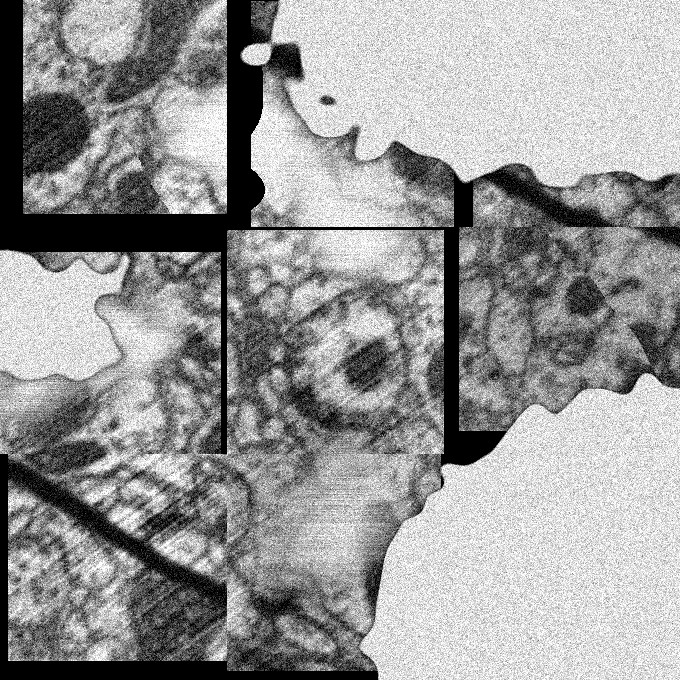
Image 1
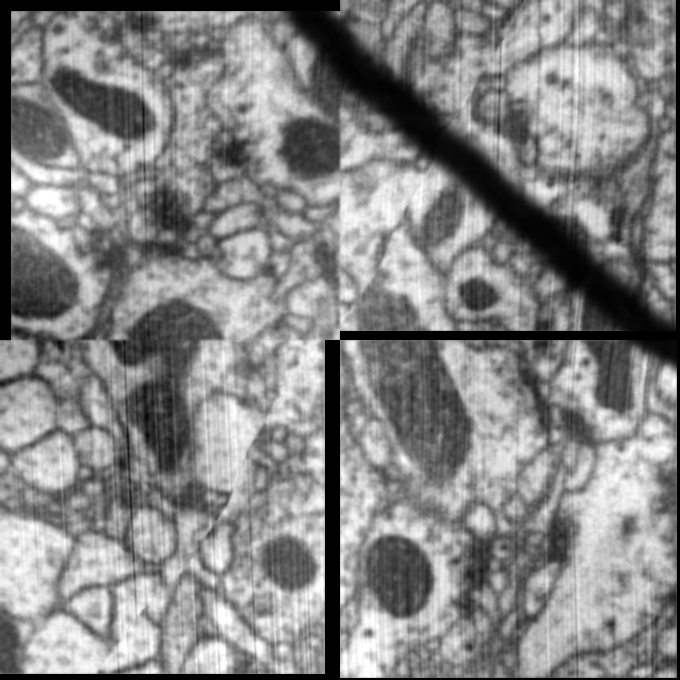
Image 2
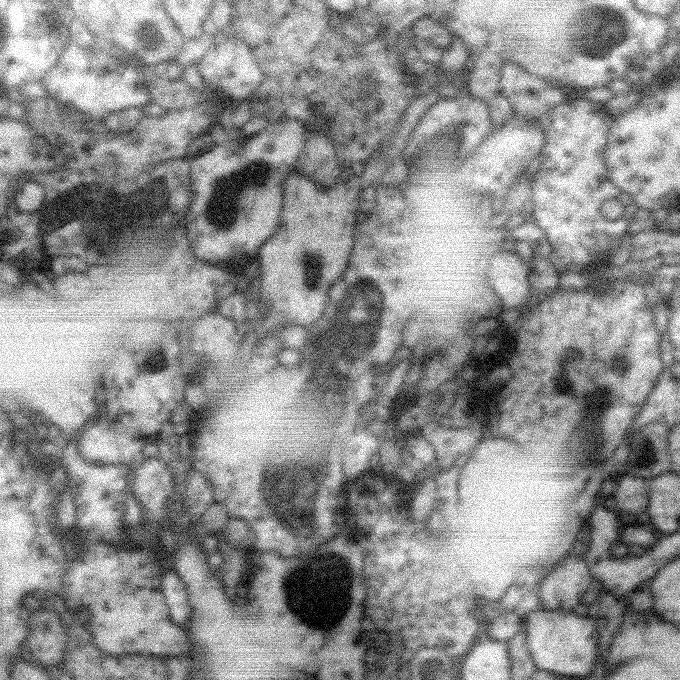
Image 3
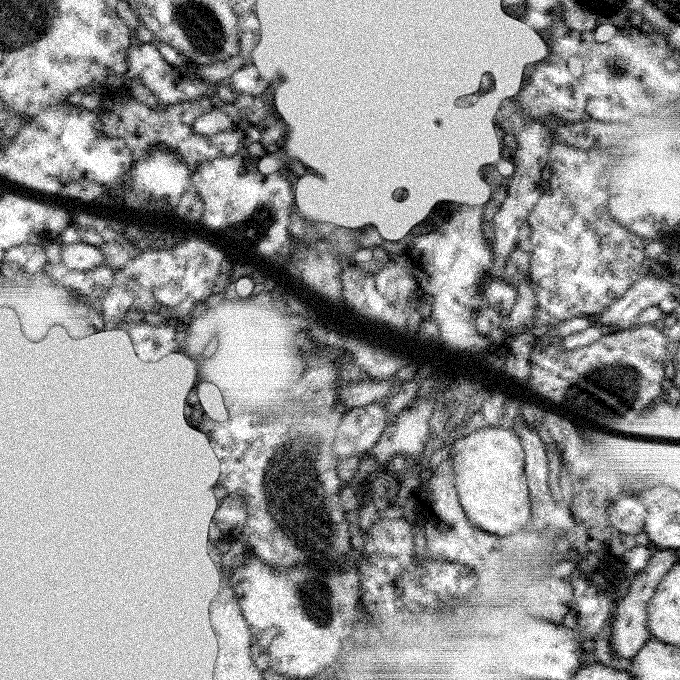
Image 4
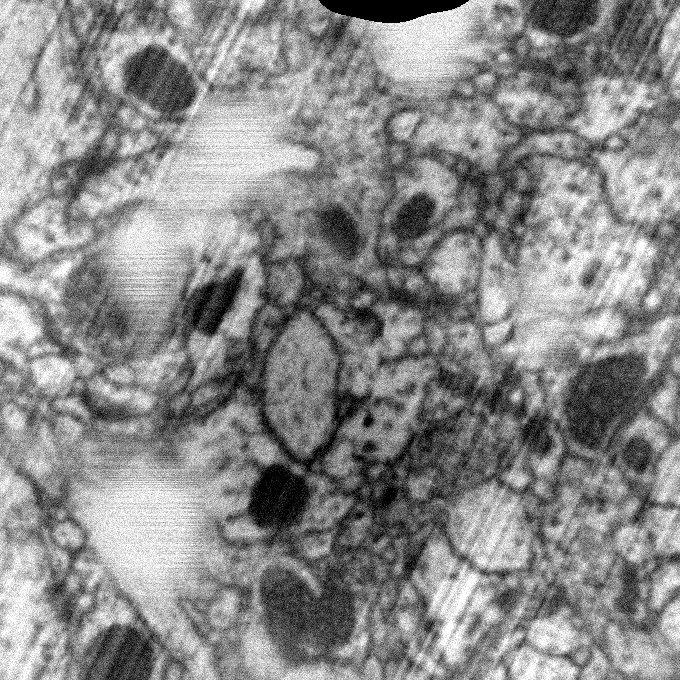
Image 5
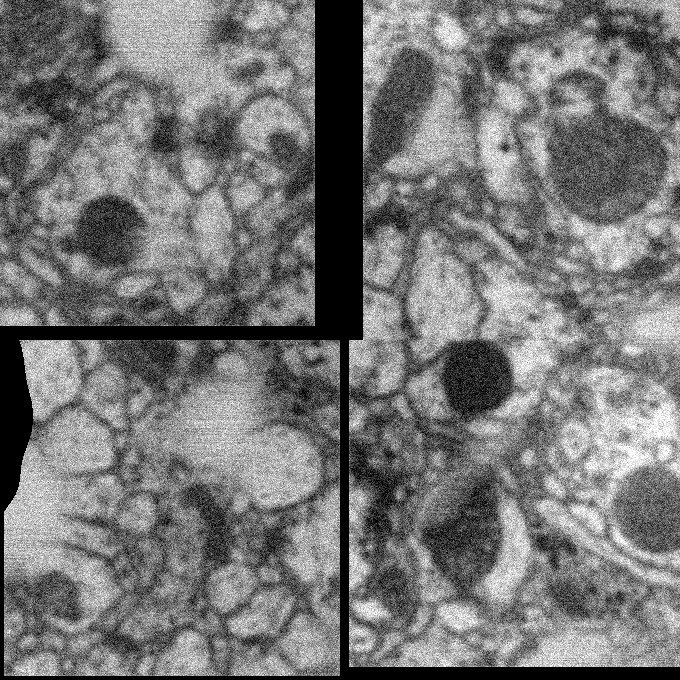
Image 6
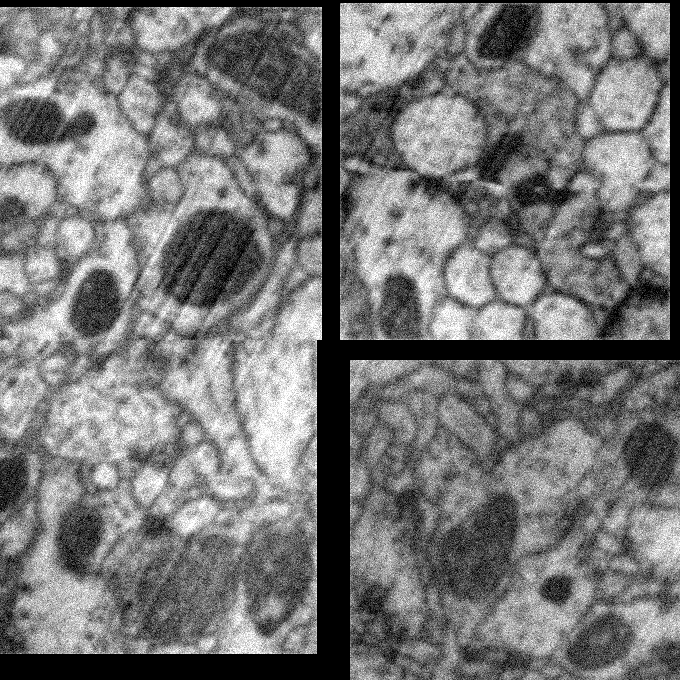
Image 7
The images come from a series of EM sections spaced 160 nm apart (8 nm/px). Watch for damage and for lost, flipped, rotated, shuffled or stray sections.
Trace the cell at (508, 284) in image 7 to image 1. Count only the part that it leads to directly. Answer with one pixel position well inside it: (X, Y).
(175, 107)

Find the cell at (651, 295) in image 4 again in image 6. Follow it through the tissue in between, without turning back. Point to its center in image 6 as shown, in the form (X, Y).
(130, 287)

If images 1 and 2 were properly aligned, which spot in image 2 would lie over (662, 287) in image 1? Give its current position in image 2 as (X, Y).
(366, 309)

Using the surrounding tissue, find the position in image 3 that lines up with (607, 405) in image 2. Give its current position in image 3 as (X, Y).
(128, 413)

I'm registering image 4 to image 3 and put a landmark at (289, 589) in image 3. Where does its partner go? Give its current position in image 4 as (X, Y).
(279, 572)

